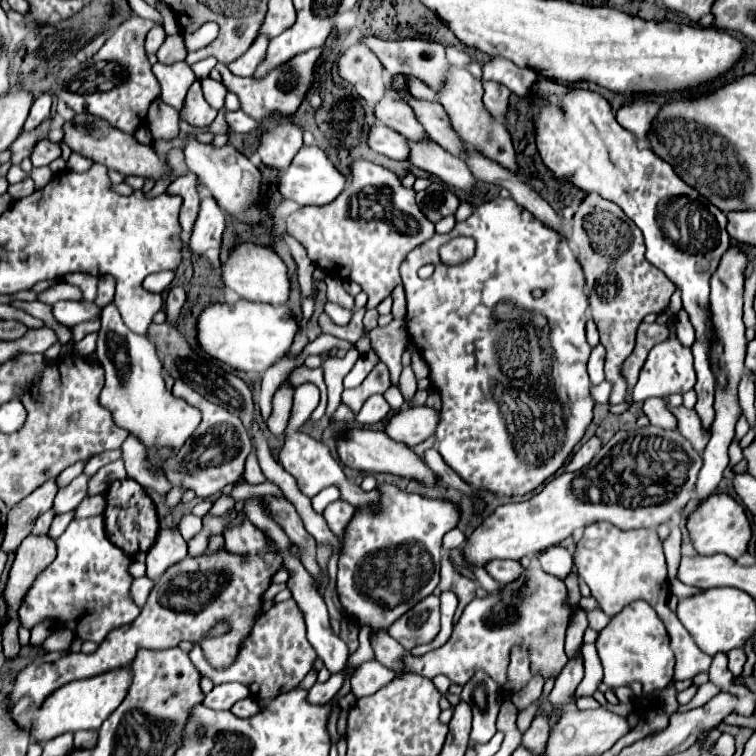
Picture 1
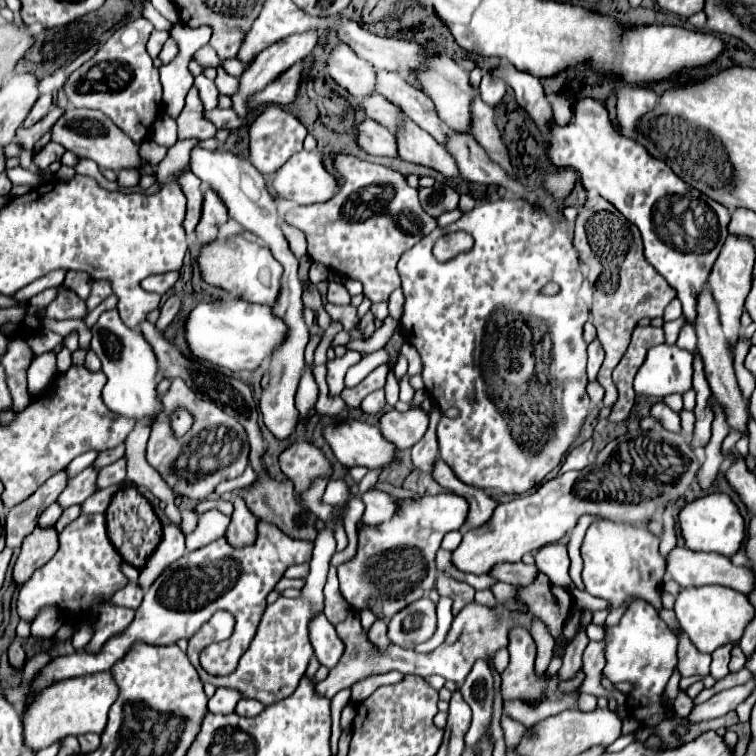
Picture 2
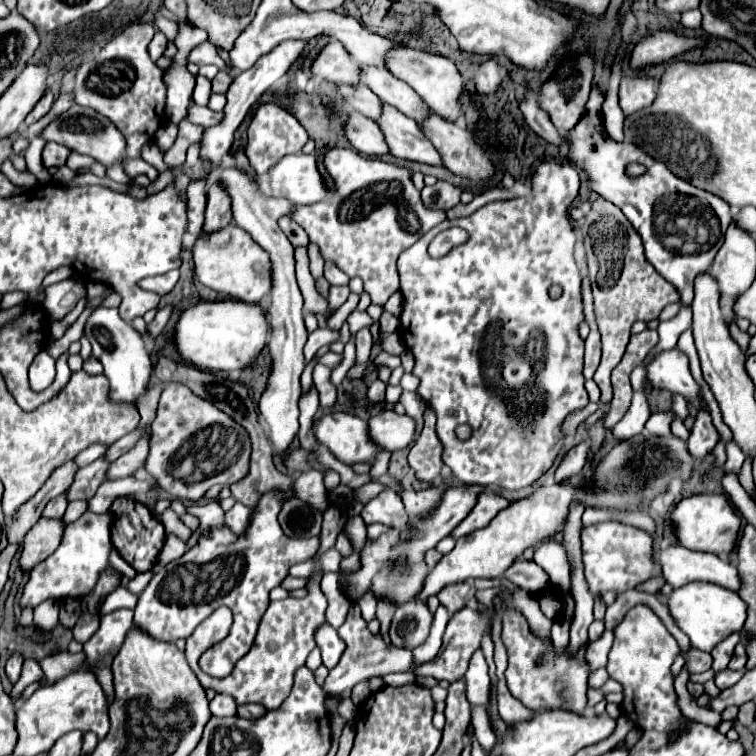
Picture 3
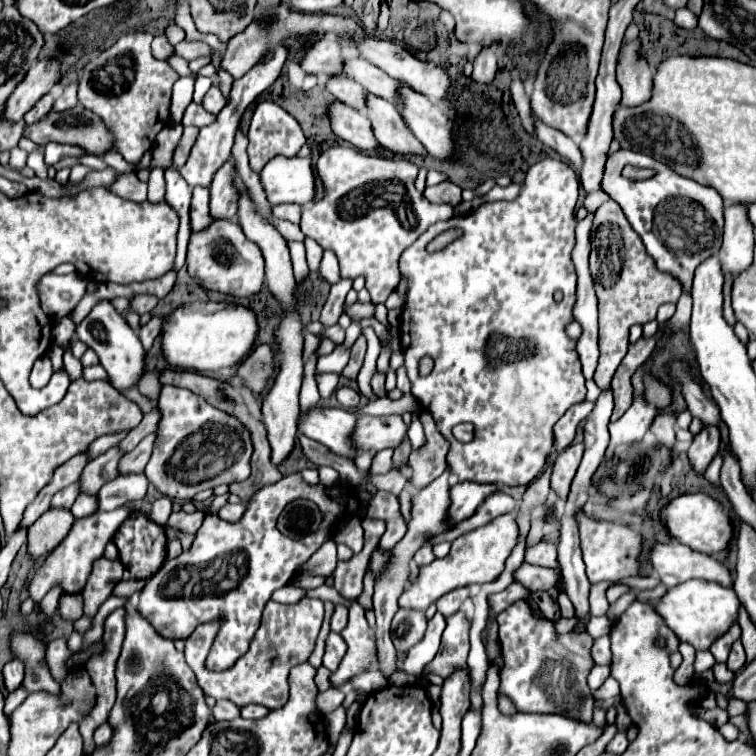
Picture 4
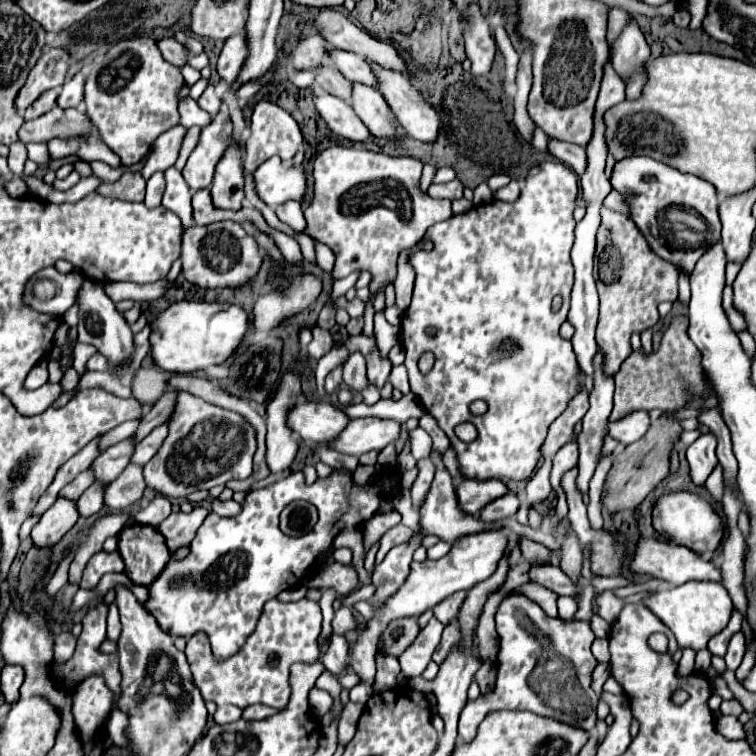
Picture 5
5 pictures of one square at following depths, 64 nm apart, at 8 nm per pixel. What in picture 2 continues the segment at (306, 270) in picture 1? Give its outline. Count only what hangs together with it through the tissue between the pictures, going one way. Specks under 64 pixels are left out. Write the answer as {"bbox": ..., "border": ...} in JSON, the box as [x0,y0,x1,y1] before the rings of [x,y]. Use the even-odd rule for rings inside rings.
{"bbox":[282,224,322,312],"border":[[[282,224],[282,232],[284,232],[284,236],[286,236],[286,240],[288,240],[290,250],[294,252],[294,256],[298,260],[304,258],[306,256],[306,238],[304,238],[304,234],[300,230],[288,226],[288,224]],[[306,280],[306,282],[304,282],[304,294],[302,294],[302,300],[304,300],[304,306],[312,308],[314,312],[318,312],[318,310],[322,308],[320,292],[318,292],[318,288],[316,288],[310,280]]]}

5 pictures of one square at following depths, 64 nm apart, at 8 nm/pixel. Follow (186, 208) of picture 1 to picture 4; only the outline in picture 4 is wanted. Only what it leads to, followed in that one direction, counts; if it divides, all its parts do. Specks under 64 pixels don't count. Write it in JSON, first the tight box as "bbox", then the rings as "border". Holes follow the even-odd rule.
{"bbox":[190,186,212,232],"border":[[[196,186],[192,190],[192,206],[190,206],[192,232],[204,230],[206,226],[210,226],[210,222],[212,222],[212,218],[208,214],[208,188]]]}

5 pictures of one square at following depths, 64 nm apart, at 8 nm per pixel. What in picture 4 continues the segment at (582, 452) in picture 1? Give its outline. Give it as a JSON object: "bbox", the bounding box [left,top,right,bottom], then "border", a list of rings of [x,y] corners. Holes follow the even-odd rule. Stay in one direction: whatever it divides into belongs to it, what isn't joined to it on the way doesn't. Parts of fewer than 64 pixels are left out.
{"bbox":[552,444,582,502],"border":[[[572,444],[568,446],[558,458],[556,458],[556,464],[554,464],[554,470],[552,470],[552,490],[558,494],[558,498],[562,502],[566,502],[566,496],[568,496],[568,490],[570,490],[570,482],[580,466],[580,460],[582,460],[582,444]]]}

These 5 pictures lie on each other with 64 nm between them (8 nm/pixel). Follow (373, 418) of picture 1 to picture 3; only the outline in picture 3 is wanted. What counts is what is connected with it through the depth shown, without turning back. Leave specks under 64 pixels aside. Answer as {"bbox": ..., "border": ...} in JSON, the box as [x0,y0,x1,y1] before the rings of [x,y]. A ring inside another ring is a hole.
{"bbox":[366,380,386,406],"border":[[[376,380],[376,382],[370,386],[368,394],[366,394],[368,402],[374,404],[374,406],[376,406],[376,404],[382,404],[382,402],[384,402],[384,390],[386,390],[384,382],[382,382],[382,380]]]}

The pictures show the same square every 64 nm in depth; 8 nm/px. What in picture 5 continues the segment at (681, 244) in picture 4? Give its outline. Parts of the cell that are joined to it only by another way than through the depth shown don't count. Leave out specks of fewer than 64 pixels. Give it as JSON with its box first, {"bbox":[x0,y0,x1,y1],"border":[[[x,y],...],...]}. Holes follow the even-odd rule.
{"bbox":[610,156,722,274],"border":[[[638,156],[638,158],[622,158],[614,164],[612,168],[612,176],[610,176],[610,184],[616,192],[620,192],[622,200],[628,206],[630,218],[636,224],[636,228],[642,232],[642,236],[646,238],[650,250],[660,256],[662,260],[674,264],[682,274],[690,274],[694,270],[694,264],[698,262],[698,258],[702,254],[706,254],[706,250],[714,244],[720,242],[720,230],[722,230],[722,222],[718,218],[718,194],[714,190],[714,186],[710,186],[710,182],[700,180],[692,174],[682,174],[658,160],[646,158],[646,156]]]}

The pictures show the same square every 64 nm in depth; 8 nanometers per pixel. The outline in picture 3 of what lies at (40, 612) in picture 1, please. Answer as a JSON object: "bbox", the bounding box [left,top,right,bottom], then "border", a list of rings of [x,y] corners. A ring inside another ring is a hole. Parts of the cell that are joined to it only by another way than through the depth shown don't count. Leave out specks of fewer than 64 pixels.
{"bbox":[20,514,134,698],"border":[[[82,514],[82,518],[64,528],[58,550],[30,572],[30,578],[22,590],[20,608],[36,608],[46,598],[82,600],[90,590],[94,590],[100,574],[110,568],[110,552],[110,514]],[[119,609],[100,618],[100,628],[98,632],[86,642],[86,658],[94,666],[94,674],[98,676],[100,684],[108,692],[108,698],[114,698],[114,688],[112,688],[112,672],[110,664],[112,658],[118,654],[130,626],[133,625],[134,611],[131,609]]]}

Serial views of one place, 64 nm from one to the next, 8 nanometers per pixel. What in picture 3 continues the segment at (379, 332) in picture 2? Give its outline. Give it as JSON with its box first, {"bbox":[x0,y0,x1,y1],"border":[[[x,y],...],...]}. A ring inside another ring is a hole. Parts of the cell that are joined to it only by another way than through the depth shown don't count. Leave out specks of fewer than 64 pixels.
{"bbox":[379,310,400,333],"border":[[[384,310],[379,320],[380,333],[393,333],[398,331],[400,328],[399,323],[399,319]]]}

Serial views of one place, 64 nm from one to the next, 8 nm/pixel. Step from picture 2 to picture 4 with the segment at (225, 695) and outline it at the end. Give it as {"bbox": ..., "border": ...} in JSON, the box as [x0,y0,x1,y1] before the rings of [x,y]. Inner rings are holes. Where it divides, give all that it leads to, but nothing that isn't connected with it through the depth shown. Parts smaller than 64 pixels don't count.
{"bbox":[212,700,240,720],"border":[[[218,700],[212,708],[214,712],[214,718],[216,720],[234,720],[240,716],[240,708],[234,706],[232,702],[226,702],[226,700]]]}

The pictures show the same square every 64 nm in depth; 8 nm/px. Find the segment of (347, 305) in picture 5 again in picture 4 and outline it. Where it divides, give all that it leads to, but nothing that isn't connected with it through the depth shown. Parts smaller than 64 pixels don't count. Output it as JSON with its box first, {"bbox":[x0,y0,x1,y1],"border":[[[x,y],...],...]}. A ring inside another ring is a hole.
{"bbox":[348,302,374,318],"border":[[[356,302],[354,306],[348,308],[348,316],[350,316],[350,318],[374,316],[374,304],[362,304],[362,302]]]}

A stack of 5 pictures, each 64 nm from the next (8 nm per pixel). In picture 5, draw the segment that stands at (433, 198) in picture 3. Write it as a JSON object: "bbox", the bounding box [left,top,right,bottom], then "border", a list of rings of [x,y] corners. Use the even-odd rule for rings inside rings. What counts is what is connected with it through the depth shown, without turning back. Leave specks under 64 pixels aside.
{"bbox":[428,180,462,200],"border":[[[452,180],[446,184],[432,184],[428,188],[428,194],[432,194],[432,198],[448,198],[448,200],[458,200],[462,198],[462,182],[460,180]]]}

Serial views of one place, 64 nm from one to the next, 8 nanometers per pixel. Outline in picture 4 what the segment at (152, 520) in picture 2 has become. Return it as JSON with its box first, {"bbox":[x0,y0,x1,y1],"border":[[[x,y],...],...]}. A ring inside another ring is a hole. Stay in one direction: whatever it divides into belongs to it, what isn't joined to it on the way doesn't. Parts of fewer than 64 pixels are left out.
{"bbox":[114,510,166,578],"border":[[[134,510],[122,522],[114,536],[114,544],[120,552],[120,562],[132,574],[132,578],[150,578],[166,558],[166,534],[164,528],[152,522],[144,512]]]}

